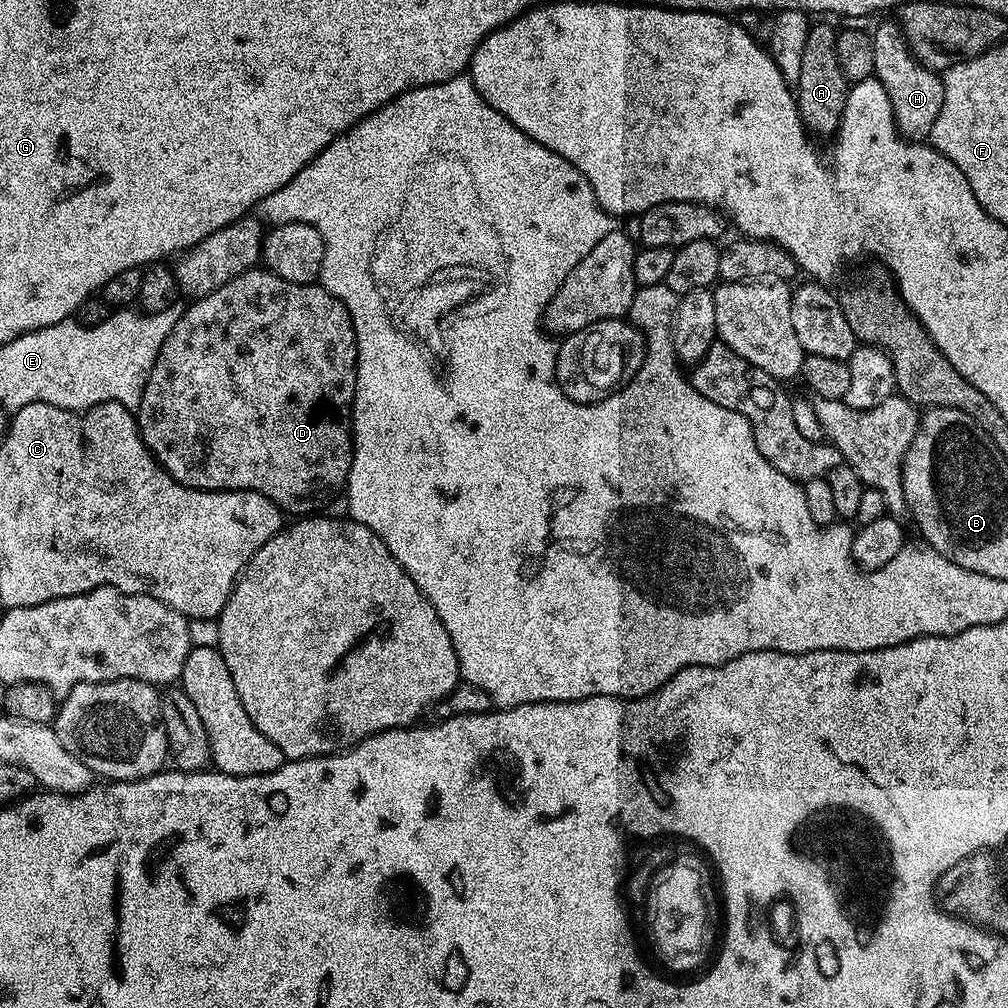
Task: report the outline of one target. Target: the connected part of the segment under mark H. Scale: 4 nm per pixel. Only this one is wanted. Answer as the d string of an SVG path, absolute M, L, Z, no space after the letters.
M884 22L873 29L874 42L874 72L873 77L882 83L890 98L894 110L896 128L906 140L924 142L929 139L934 130L934 122L938 120L945 102L944 81L941 75L917 62L916 56L909 50L904 33L895 22Z

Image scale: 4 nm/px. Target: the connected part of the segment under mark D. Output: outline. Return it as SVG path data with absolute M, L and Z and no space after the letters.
M257 266L238 274L230 282L223 284L218 290L214 290L210 294L193 299L187 305L182 314L182 318L178 318L178 322L174 326L174 330L170 330L170 334L166 338L166 342L162 342L162 350L158 350L158 358L154 362L154 366L150 370L150 378L146 382L146 390L142 394L142 402L138 409L138 423L140 425L140 436L148 445L148 449L152 451L152 455L168 471L172 477L180 484L185 484L187 488L201 488L204 492L257 492L266 498L270 498L279 506L281 513L300 512L296 514L312 514L320 508L336 491L343 489L348 482L348 471L352 465L352 399L356 393L356 335L354 334L354 326L350 314L346 310L346 306L338 298L334 298L319 283L299 284L298 282L286 282L286 278L278 278L278 274L268 271L263 266Z

